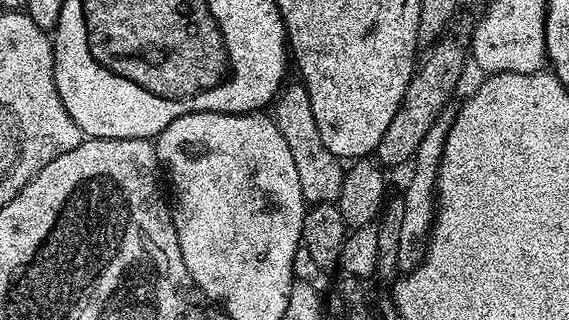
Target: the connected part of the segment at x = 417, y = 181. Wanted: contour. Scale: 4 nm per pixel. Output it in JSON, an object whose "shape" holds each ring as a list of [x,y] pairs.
{"shape":[[[448,105],[442,109],[441,115],[431,125],[431,129],[427,130],[427,135],[423,137],[417,154],[411,160],[413,172],[410,173],[409,184],[403,192],[405,204],[403,205],[403,225],[399,225],[399,261],[397,262],[398,268],[405,273],[415,270],[425,260],[425,248],[429,246],[435,218],[437,174],[441,164],[441,154],[445,148],[445,138],[453,124],[454,114],[452,106]]]}

